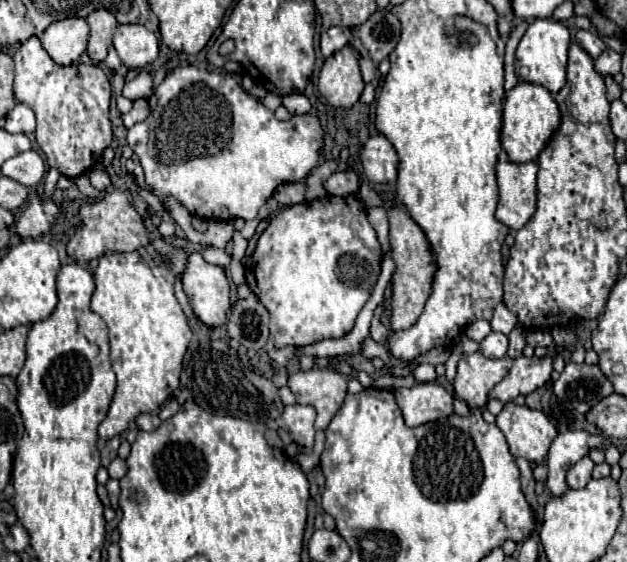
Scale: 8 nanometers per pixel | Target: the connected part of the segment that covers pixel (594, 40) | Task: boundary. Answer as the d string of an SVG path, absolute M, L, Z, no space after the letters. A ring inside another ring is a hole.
M578 31L578 33L576 33L576 41L578 41L594 59L596 59L600 53L606 51L604 41L602 41L598 35L590 33L590 31Z

